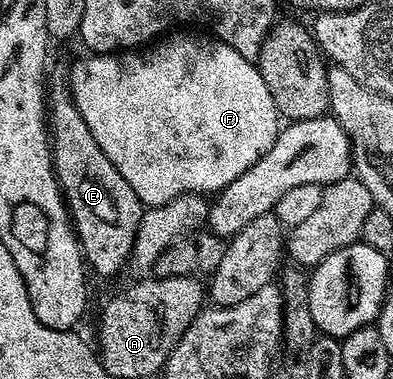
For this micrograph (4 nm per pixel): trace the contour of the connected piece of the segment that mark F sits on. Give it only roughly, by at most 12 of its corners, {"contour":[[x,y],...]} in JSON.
{"contour":[[219,39],[93,52],[72,104],[141,205],[215,195],[276,142]]}

